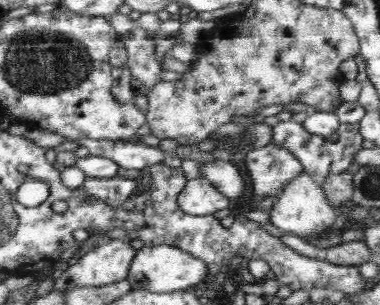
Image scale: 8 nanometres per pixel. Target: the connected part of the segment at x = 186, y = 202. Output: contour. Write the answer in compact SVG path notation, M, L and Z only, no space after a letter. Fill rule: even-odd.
M204 178L189 180L177 199L181 210L193 216L207 216L231 207L229 201L212 182Z

